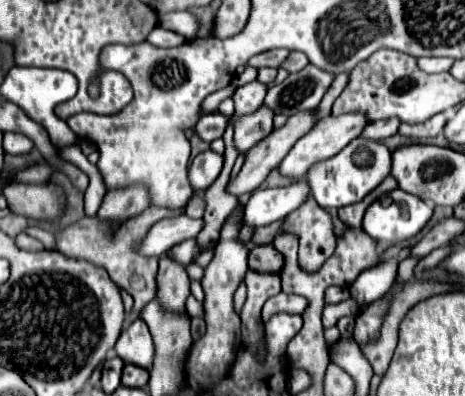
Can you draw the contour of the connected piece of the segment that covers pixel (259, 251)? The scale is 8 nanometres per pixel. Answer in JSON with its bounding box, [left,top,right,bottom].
[250,245,284,273]

